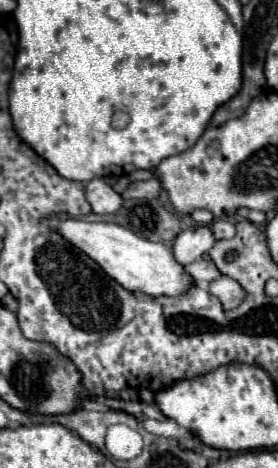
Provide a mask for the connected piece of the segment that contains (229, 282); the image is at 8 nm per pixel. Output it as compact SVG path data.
M223 275L221 279L217 279L217 281L211 283L209 293L215 295L215 297L223 303L225 309L235 309L235 307L239 307L239 305L243 303L243 299L245 299L245 289L243 289L235 279L225 277L225 275Z

